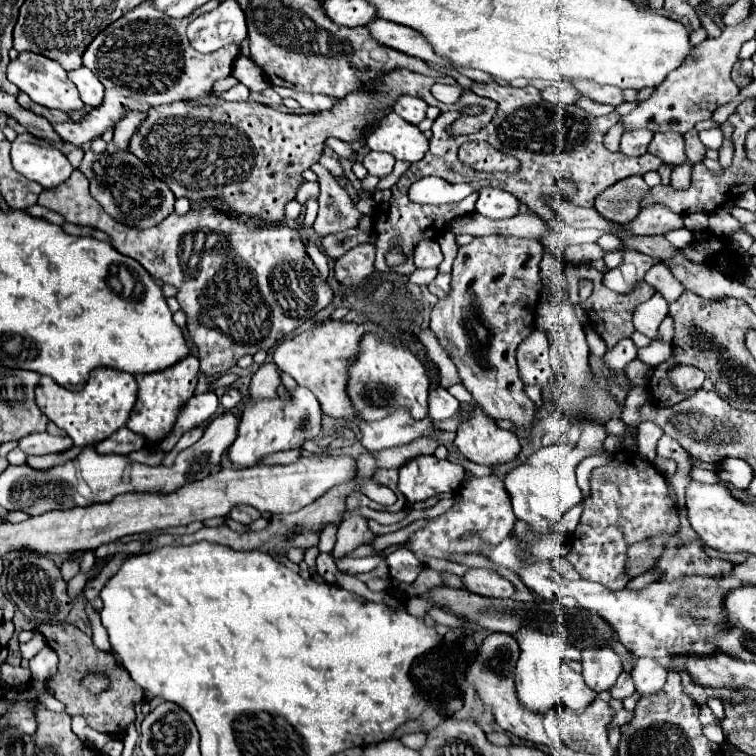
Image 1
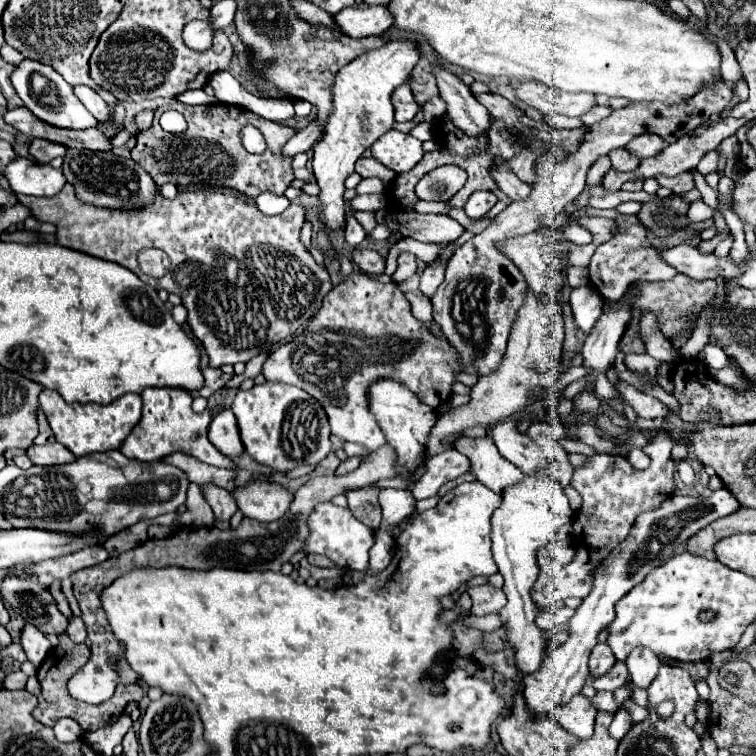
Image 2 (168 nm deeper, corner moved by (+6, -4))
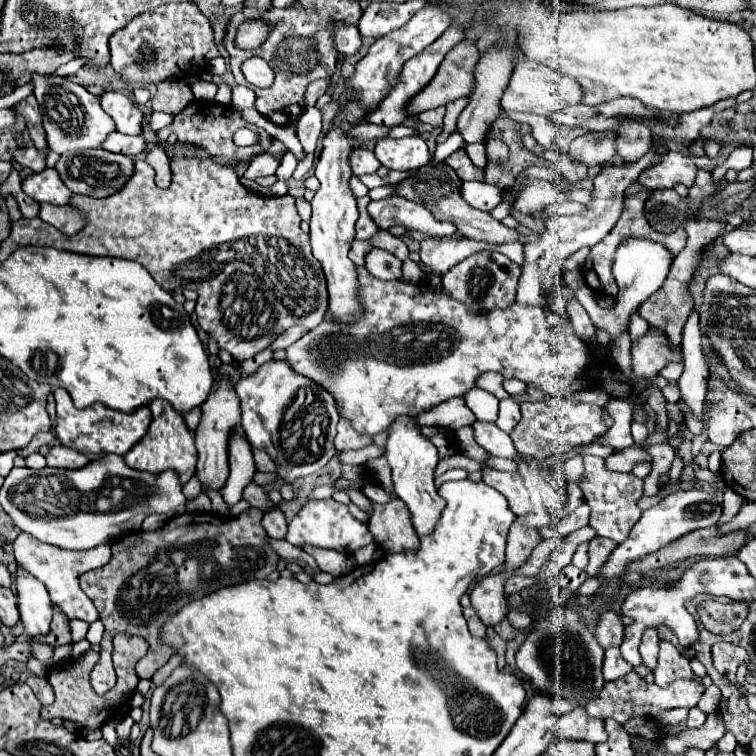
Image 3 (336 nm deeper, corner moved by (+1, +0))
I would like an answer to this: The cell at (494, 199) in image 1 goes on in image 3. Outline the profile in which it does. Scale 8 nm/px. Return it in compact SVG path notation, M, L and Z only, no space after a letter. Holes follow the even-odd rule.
M464 182L462 198L476 210L492 212L502 202L502 190L486 182Z

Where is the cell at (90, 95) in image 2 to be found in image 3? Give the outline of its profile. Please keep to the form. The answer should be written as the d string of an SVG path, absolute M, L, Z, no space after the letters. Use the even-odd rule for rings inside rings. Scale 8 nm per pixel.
M108 90L100 96L100 106L114 120L116 130L122 134L140 134L142 132L142 112L136 108L130 96L124 92Z

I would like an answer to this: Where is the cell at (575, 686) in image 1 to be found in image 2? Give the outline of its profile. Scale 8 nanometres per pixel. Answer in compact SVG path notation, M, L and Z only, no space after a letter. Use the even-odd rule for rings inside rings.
M577 694L571 698L569 704L555 708L551 712L551 718L567 732L571 732L577 738L591 738L593 736L593 724L595 724L595 708L589 698Z

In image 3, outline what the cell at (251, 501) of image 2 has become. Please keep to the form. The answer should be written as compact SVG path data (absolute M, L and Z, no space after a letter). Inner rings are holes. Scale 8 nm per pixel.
M274 506L274 508L270 508L270 510L264 512L262 526L266 528L266 532L268 532L270 538L284 538L286 530L288 530L286 514L278 506Z

